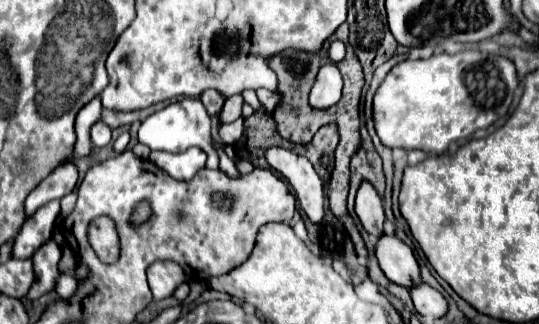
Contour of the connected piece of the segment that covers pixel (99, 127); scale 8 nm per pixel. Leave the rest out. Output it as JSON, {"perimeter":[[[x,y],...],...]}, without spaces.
{"perimeter":[[[98,120],[90,130],[90,138],[92,138],[94,146],[98,146],[98,148],[106,146],[110,142],[110,128],[102,120]]]}

